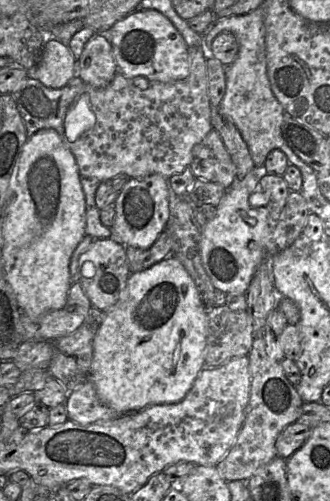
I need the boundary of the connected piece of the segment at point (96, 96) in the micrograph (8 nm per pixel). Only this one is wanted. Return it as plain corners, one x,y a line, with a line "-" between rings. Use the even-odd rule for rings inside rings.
189,47
190,73
176,82
150,81
145,77
127,78
118,72
105,88
85,84
85,92
70,107
65,119
66,144
73,153
82,178
110,181
118,176
131,179
159,174
169,179
190,168
193,148
212,128
212,106
208,94
207,59
202,48

